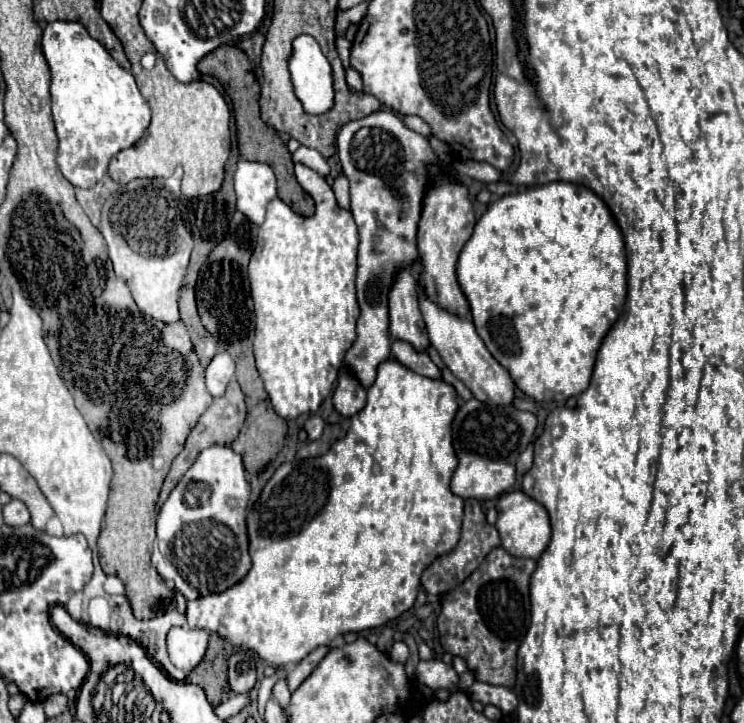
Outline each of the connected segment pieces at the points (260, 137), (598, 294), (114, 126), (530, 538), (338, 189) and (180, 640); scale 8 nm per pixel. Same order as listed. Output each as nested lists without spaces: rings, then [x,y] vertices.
[[[223,45],[223,47],[217,47],[215,51],[211,51],[209,55],[205,55],[197,67],[199,67],[199,71],[203,75],[213,75],[213,77],[219,77],[219,81],[225,81],[223,85],[225,85],[231,101],[233,101],[233,113],[235,113],[235,125],[237,125],[237,141],[239,141],[241,157],[247,159],[247,161],[267,163],[277,175],[279,199],[285,201],[295,213],[299,213],[303,217],[311,217],[315,213],[315,203],[299,187],[299,183],[295,179],[293,159],[291,159],[291,153],[287,151],[287,145],[279,139],[275,129],[269,129],[263,123],[263,119],[259,117],[259,83],[257,83],[257,79],[253,75],[253,65],[251,65],[249,57],[239,47]]]
[[[557,181],[557,183],[539,185],[539,187],[529,187],[523,193],[503,195],[487,207],[487,211],[475,223],[471,239],[463,245],[463,249],[459,253],[457,279],[459,279],[459,285],[461,285],[461,289],[469,301],[471,317],[473,317],[473,323],[475,323],[479,337],[483,339],[489,353],[509,371],[513,383],[527,397],[533,397],[535,401],[543,401],[543,399],[551,399],[551,397],[557,401],[565,401],[571,395],[581,395],[589,387],[589,379],[591,379],[591,371],[595,365],[599,345],[601,345],[603,337],[607,335],[607,331],[611,329],[611,325],[623,313],[625,295],[627,295],[627,257],[625,257],[623,233],[621,233],[613,213],[605,205],[605,201],[583,185]]]
[[[47,23],[41,49],[51,69],[53,119],[59,135],[57,165],[71,185],[81,189],[95,187],[107,173],[111,157],[145,135],[151,123],[151,109],[139,93],[133,75],[119,67],[81,23]]]
[[[509,491],[497,499],[497,513],[499,519],[495,527],[499,531],[503,549],[513,557],[529,557],[537,561],[551,539],[551,525],[545,507],[535,503],[535,499],[523,495],[523,491]]]
[[[341,175],[339,179],[335,179],[335,185],[333,185],[333,193],[335,193],[335,199],[337,199],[337,205],[345,211],[349,211],[349,183],[345,179],[345,175]]]
[[[173,627],[167,635],[171,663],[185,673],[193,671],[205,655],[207,641],[209,641],[209,631],[191,629],[191,627]]]

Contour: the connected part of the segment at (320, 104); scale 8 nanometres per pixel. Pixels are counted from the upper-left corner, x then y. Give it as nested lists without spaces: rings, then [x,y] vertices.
[[[299,35],[293,41],[293,55],[289,61],[289,71],[291,71],[291,81],[295,87],[295,95],[299,97],[299,101],[303,103],[305,111],[311,115],[319,115],[325,113],[333,107],[333,73],[331,73],[331,65],[327,61],[327,57],[321,53],[319,45],[315,43],[315,39],[311,39],[309,35]]]

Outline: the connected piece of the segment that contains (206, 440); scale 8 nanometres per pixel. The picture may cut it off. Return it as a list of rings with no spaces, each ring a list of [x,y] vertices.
[[[233,379],[233,381],[229,383],[229,387],[227,387],[227,393],[225,393],[223,397],[215,399],[213,405],[201,415],[201,419],[199,419],[199,423],[195,425],[195,429],[191,431],[191,435],[189,435],[183,451],[175,457],[175,461],[173,461],[169,473],[167,473],[167,479],[165,479],[165,483],[163,483],[163,489],[161,489],[161,495],[159,495],[159,505],[163,505],[163,503],[167,501],[169,493],[171,493],[173,487],[179,483],[179,479],[185,475],[185,471],[191,467],[191,463],[195,463],[195,459],[197,459],[199,453],[201,453],[203,449],[211,447],[211,445],[231,445],[231,443],[237,439],[237,435],[239,435],[239,431],[241,431],[241,427],[243,427],[243,421],[245,421],[245,397],[243,397],[243,393],[241,393],[241,389],[239,389],[239,383]]]

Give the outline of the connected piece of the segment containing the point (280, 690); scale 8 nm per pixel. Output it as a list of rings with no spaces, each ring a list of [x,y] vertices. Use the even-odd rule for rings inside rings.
[[[281,679],[281,681],[275,685],[275,689],[273,689],[273,697],[279,701],[279,705],[281,705],[281,707],[287,707],[291,693],[289,693],[289,689],[287,689],[285,679]]]

